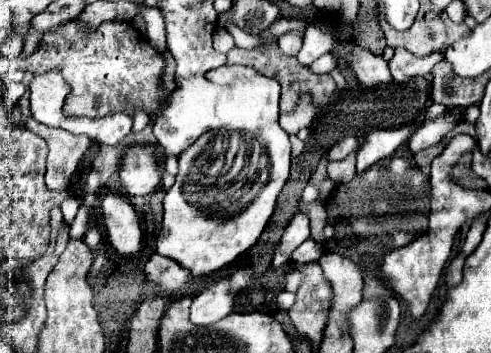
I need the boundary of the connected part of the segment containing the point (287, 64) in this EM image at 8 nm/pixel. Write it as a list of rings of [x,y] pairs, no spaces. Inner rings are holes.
[[[262,38],[262,46],[260,48],[250,48],[250,50],[244,50],[244,48],[232,48],[228,54],[228,64],[248,64],[252,66],[254,70],[262,72],[264,76],[270,76],[274,80],[280,82],[282,86],[282,96],[280,96],[280,112],[292,112],[294,106],[298,104],[298,100],[302,96],[312,96],[312,102],[316,108],[320,106],[326,106],[334,92],[336,92],[336,82],[332,80],[330,74],[314,74],[308,66],[302,66],[298,60],[294,58],[288,58],[280,52],[278,48],[278,40],[276,38]]]

